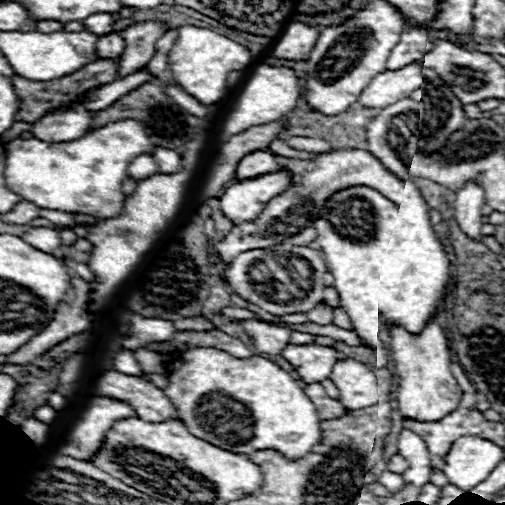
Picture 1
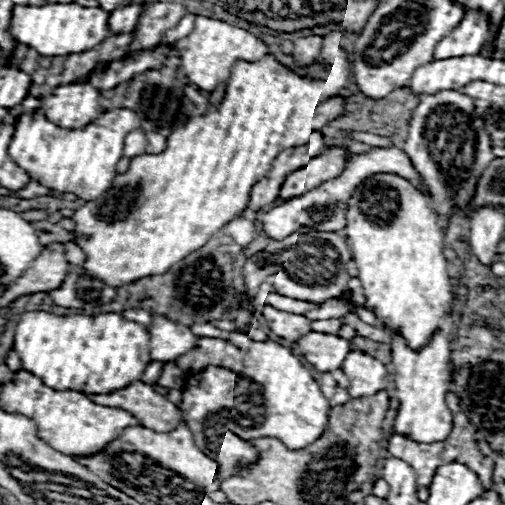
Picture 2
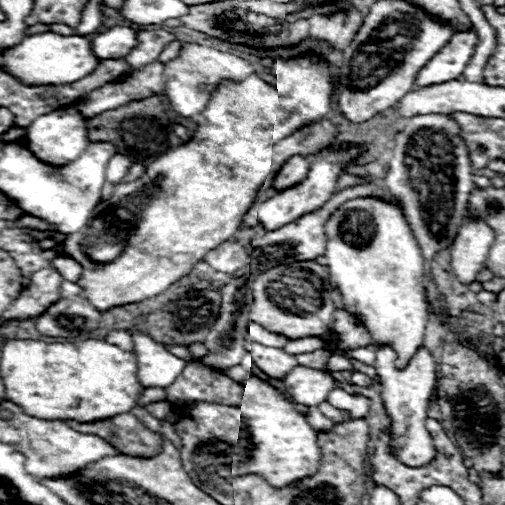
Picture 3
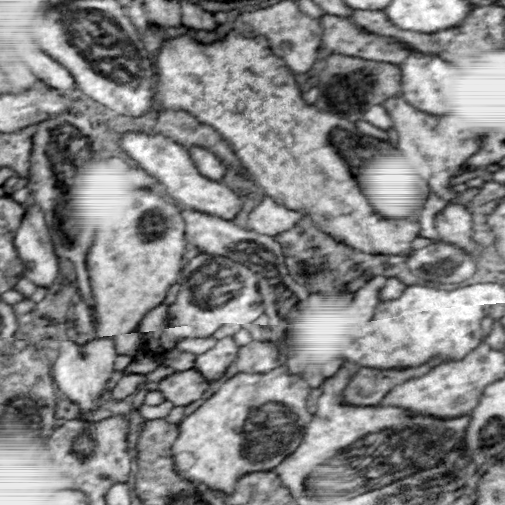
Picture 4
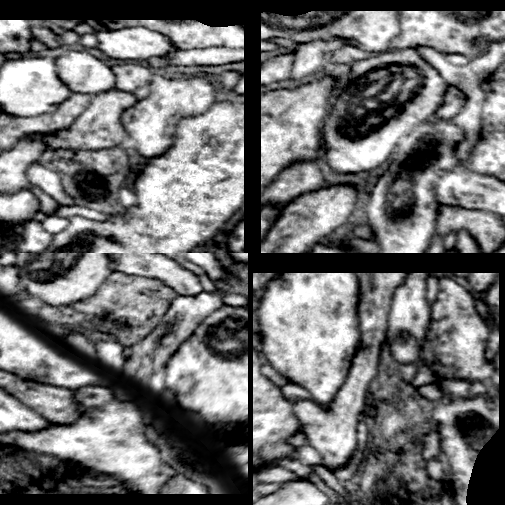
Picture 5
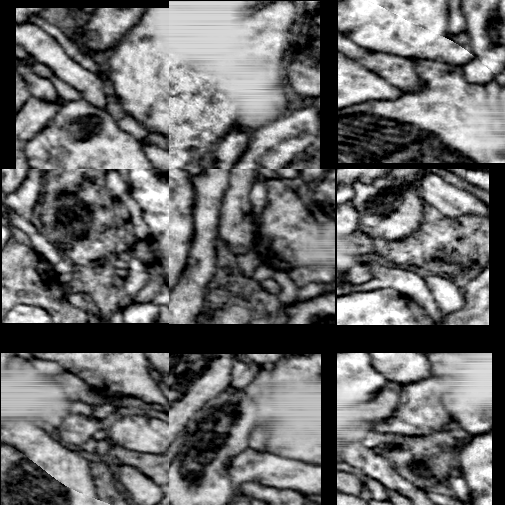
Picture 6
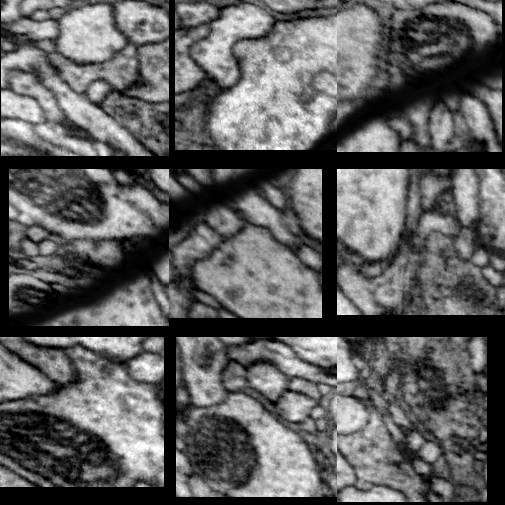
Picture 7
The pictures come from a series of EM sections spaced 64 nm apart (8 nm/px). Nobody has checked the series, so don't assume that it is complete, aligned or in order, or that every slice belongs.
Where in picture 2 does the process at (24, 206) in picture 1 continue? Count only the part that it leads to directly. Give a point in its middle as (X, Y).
(33, 191)

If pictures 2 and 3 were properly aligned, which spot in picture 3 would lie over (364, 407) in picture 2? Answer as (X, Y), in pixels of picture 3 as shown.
(351, 437)

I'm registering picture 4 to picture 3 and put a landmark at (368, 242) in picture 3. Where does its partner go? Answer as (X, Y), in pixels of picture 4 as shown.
(139, 243)

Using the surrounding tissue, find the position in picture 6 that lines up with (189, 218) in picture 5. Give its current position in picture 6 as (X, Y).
(175, 143)

